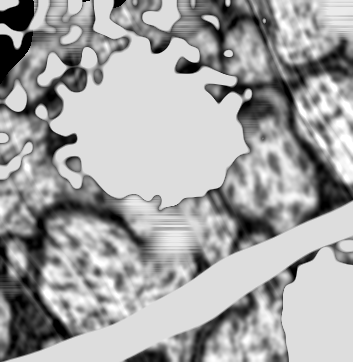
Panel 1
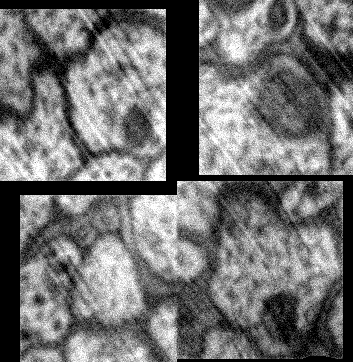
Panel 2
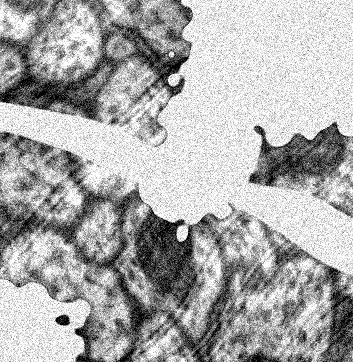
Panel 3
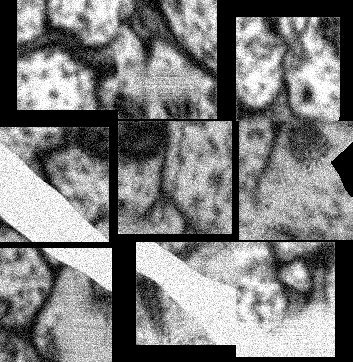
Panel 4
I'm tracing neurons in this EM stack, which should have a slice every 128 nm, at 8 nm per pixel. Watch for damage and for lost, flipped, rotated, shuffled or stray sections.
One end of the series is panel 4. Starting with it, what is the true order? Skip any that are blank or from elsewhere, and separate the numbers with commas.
4, 1, 2, 3

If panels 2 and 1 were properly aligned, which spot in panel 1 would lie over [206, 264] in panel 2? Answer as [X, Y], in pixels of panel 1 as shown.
[35, 284]

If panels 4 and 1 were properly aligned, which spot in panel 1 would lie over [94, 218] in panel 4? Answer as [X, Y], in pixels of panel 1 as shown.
[273, 204]

